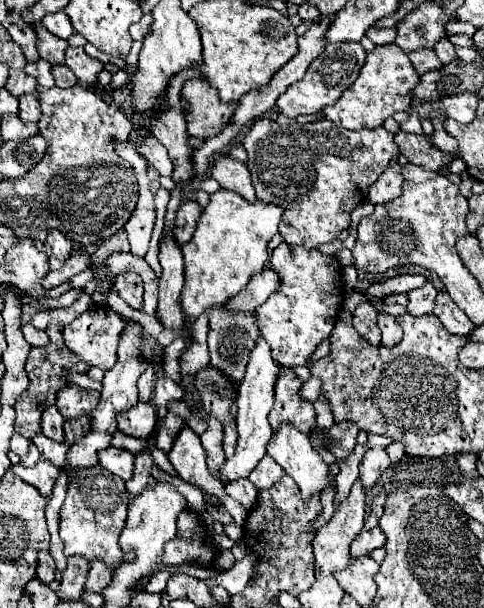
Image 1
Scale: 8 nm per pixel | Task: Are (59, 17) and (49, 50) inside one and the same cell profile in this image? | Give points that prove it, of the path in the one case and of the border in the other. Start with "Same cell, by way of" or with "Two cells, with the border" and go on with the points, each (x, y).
Two cells, with the border (41, 23), (43, 24), (43, 27), (47, 28), (47, 31), (50, 31), (54, 36), (57, 36), (57, 39), (67, 40)

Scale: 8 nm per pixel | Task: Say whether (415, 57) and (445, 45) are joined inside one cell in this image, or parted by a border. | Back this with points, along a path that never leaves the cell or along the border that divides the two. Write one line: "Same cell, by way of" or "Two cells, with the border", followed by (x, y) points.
Two cells, with the border (435, 50), (436, 54), (438, 55), (438, 58), (440, 59), (440, 62), (443, 62), (445, 65)

